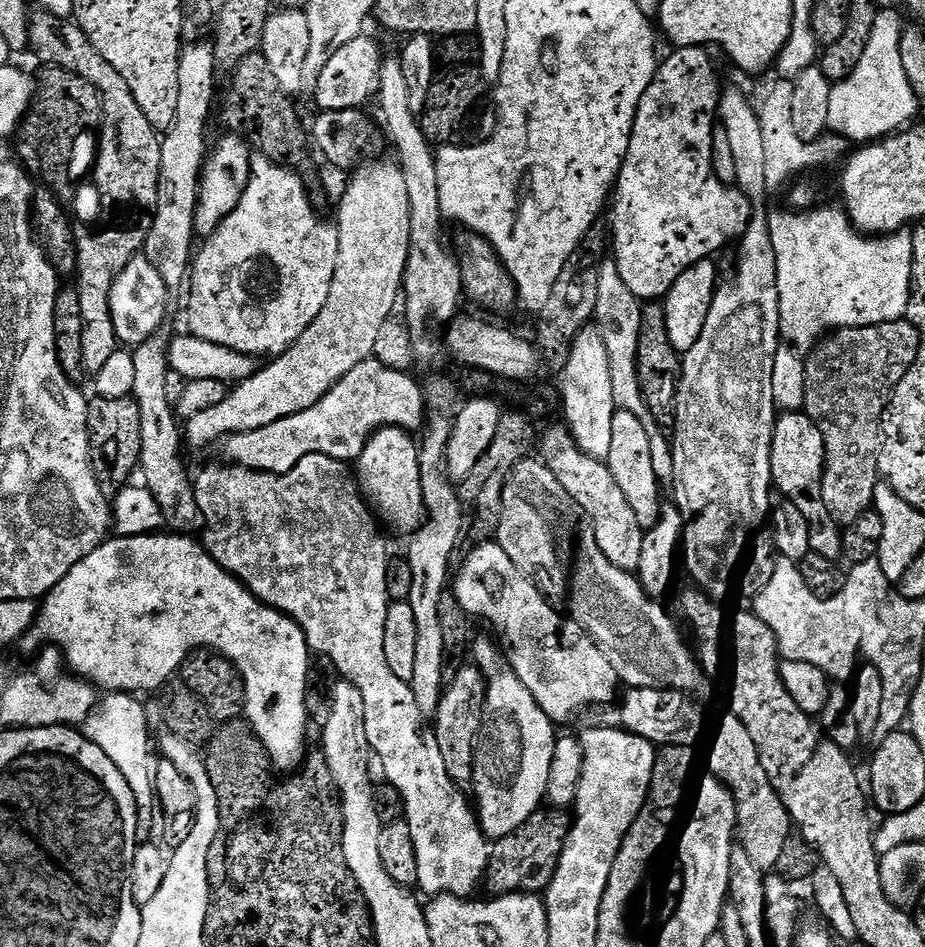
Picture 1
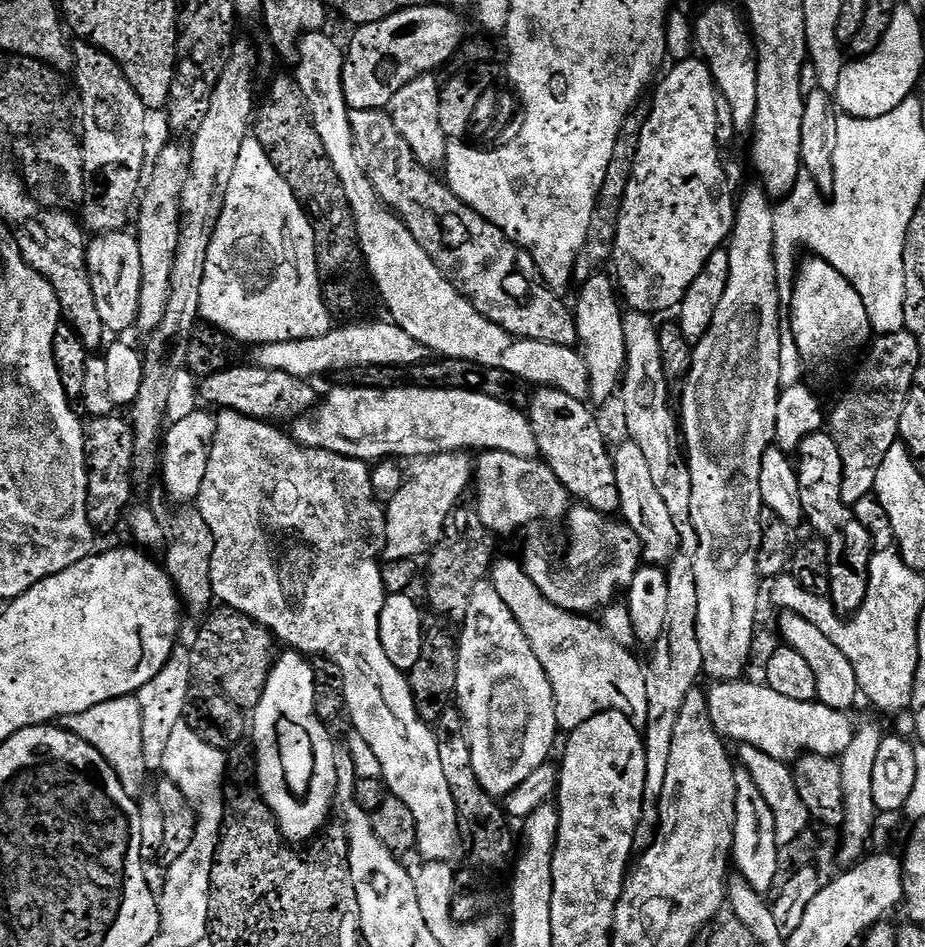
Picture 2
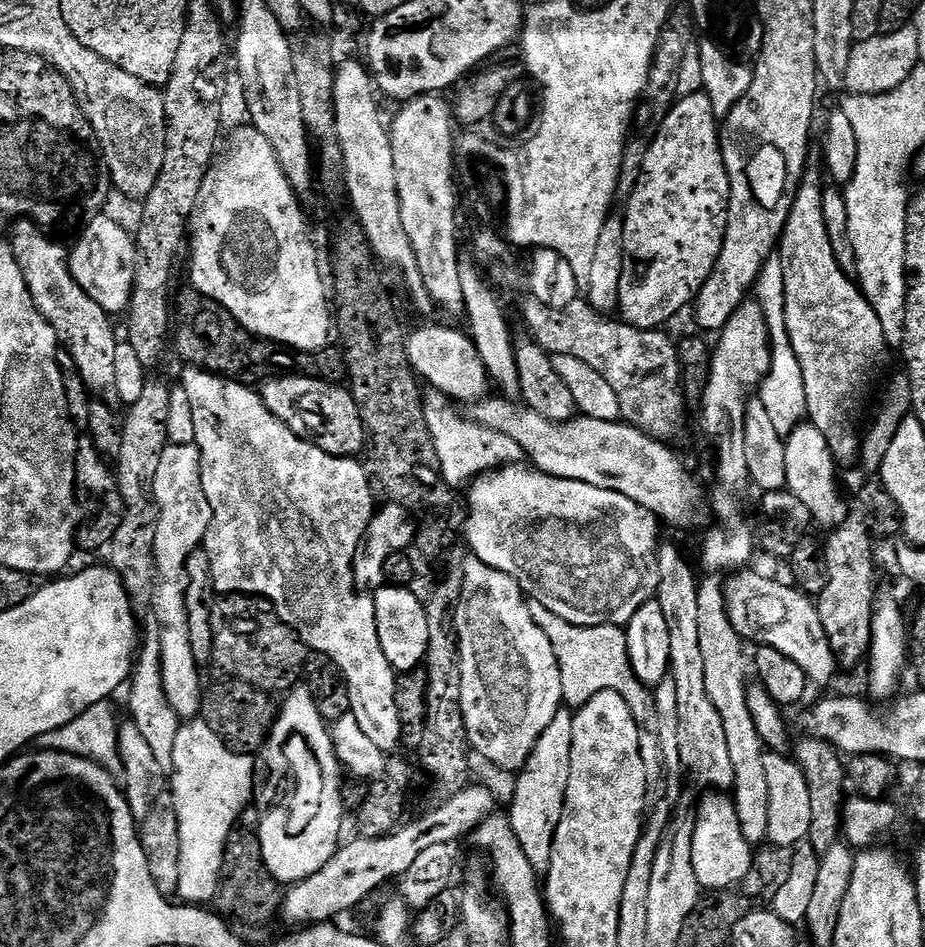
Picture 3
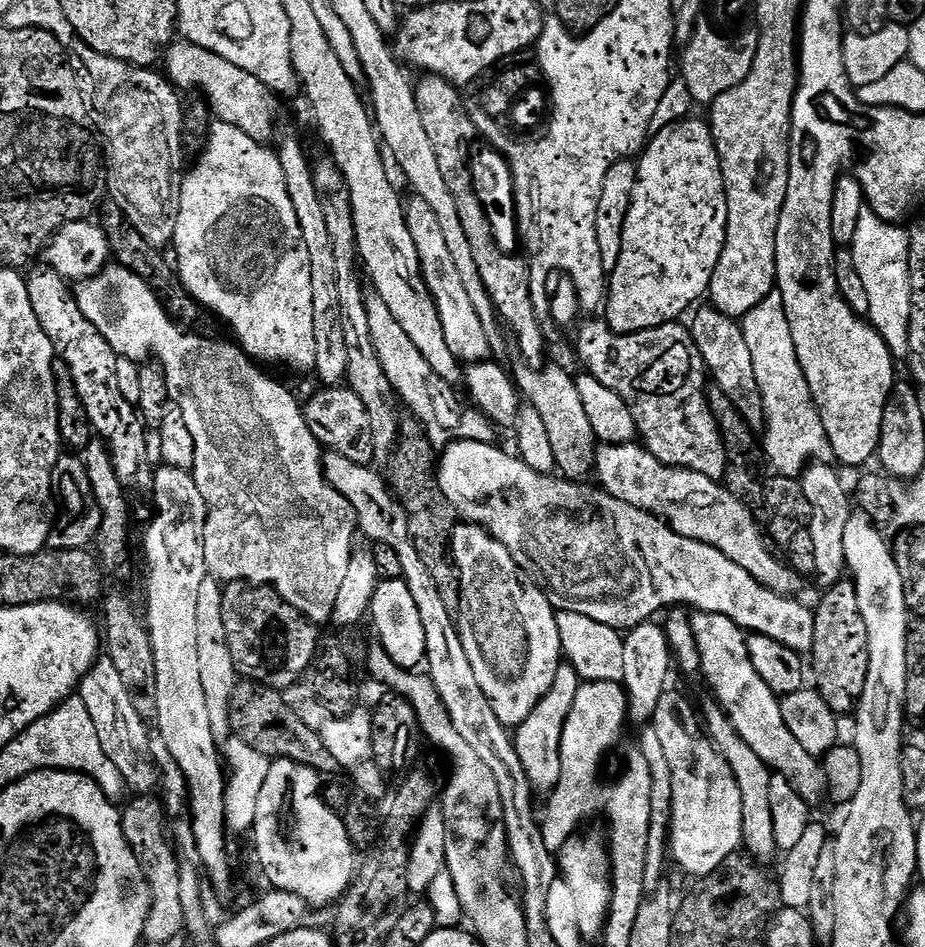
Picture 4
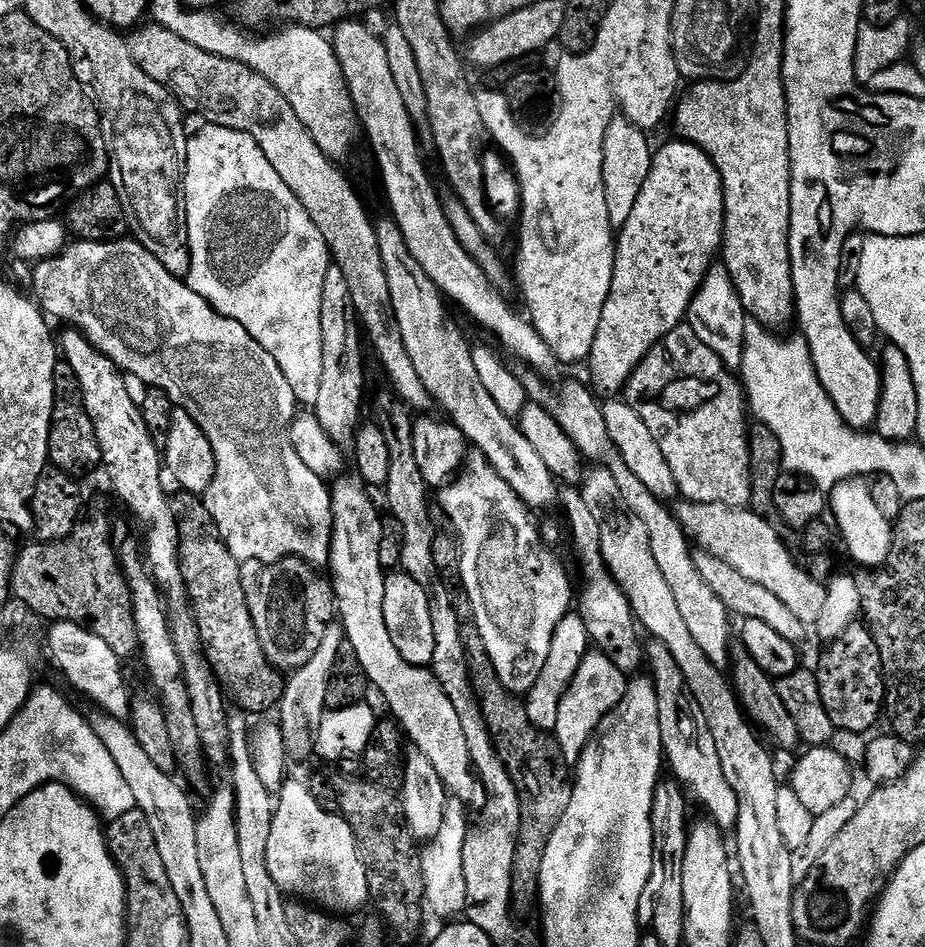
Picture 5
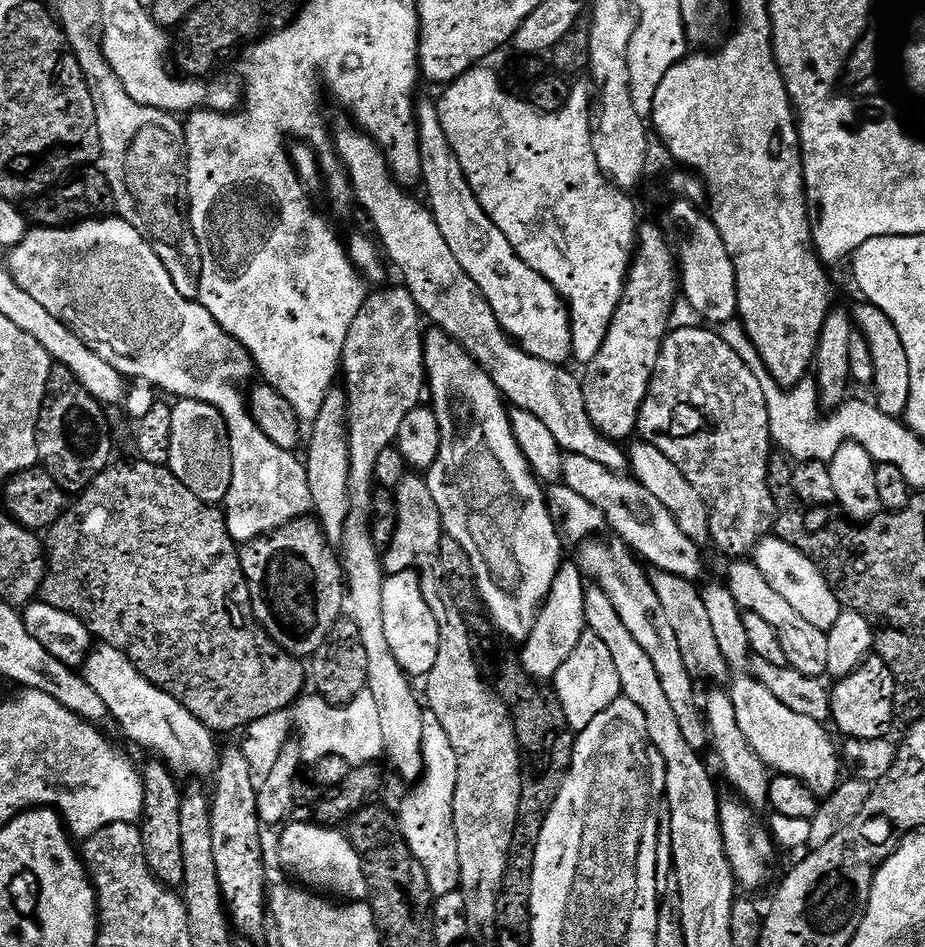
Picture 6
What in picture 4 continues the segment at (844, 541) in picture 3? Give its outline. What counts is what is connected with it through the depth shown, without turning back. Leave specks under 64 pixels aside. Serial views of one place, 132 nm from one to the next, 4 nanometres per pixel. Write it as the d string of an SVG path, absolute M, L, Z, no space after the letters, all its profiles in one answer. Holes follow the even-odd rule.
M845 578L823 593L820 605L815 605L814 642L810 653L810 668L816 671L815 687L820 696L837 714L851 713L859 705L866 690L870 650L866 634L866 618L858 608L856 585Z

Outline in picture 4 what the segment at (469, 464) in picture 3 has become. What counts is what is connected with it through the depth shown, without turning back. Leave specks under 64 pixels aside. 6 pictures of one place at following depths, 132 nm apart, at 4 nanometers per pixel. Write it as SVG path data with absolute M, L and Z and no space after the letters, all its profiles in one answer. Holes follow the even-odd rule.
M368 290L365 291L364 297L366 298L366 319L370 322L370 338L374 338L374 350L378 350L378 362L382 362L382 370L386 370L386 378L390 378L390 386L394 386L399 403L403 407L405 404L412 411L409 413L419 420L432 445L438 450L443 450L454 442L493 443L497 439L495 437L496 432L498 433L497 425L493 424L479 408L471 403L466 402L466 404L463 404L460 401L459 394L456 393L457 389L434 372L430 362L422 356L421 351L414 346L413 340L403 330L402 322L398 322L394 318L393 311L384 303L382 294L375 290Z

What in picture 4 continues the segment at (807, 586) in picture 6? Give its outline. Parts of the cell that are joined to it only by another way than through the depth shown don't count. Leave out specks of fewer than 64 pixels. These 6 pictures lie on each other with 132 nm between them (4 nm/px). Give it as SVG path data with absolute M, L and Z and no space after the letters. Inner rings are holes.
M636 442L603 445L596 454L594 476L600 479L597 481L604 491L614 498L665 520L675 532L686 538L714 546L714 550L722 550L730 562L738 562L746 574L770 590L791 597L803 590L805 577L771 552L773 549L761 525L759 528L752 517L753 509L734 498L734 494L730 494L721 481L711 480L706 478L706 474L685 468L671 468Z

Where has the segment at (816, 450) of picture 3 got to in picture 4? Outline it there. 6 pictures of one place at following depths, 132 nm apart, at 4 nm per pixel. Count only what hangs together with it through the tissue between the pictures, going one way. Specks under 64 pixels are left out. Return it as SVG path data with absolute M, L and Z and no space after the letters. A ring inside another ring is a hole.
M813 462L804 469L799 477L802 490L806 490L806 498L810 498L812 521L807 529L810 538L814 538L814 554L818 566L816 576L820 580L821 589L827 590L835 587L845 579L848 562L846 560L846 524L850 522L854 511L854 500L844 489L840 476L828 465L828 462Z

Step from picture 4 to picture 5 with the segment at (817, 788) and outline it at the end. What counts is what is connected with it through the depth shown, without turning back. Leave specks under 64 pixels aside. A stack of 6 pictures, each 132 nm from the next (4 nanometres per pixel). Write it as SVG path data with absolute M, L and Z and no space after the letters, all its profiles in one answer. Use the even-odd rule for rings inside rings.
M587 383L584 384L568 384L561 390L560 397L556 400L556 408L554 407L556 420L564 433L571 438L581 457L588 459L589 456L590 459L596 460L592 462L608 469L622 494L622 502L626 502L626 506L635 516L642 518L646 534L650 534L650 550L666 578L667 585L670 586L671 593L674 594L674 602L678 602L678 611L682 614L690 634L694 636L694 642L698 642L702 654L710 658L715 668L727 669L734 647L734 624L732 628L731 622L728 621L728 607L722 602L722 598L714 594L714 590L710 590L710 586L706 586L702 574L698 574L690 541L684 534L684 527L676 521L673 511L649 488L642 486L642 478L637 478L630 466L626 466L610 434L606 434L604 413L601 405L596 405L597 397L593 389Z

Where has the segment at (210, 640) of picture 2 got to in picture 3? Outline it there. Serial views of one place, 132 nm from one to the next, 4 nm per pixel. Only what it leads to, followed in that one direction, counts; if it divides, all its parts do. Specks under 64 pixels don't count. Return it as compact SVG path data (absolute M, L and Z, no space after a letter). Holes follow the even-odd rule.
M224 594L213 603L211 663L217 664L225 672L225 677L241 680L243 684L261 688L269 694L284 694L297 687L298 677L303 673L309 655L308 645L302 643L299 634L293 628L282 622L282 618L268 601L239 594Z

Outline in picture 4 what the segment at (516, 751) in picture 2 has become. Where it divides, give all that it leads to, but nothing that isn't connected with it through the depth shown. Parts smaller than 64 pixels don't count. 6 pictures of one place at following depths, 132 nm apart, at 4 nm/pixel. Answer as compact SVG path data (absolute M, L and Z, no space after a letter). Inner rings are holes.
M457 523L452 535L452 559L462 578L458 627L466 658L470 658L474 666L478 686L482 686L482 692L490 698L494 714L498 714L505 728L515 730L530 718L534 706L538 706L540 699L554 686L555 675L560 669L562 649L557 609L553 608L547 591L513 558L510 550L479 524Z

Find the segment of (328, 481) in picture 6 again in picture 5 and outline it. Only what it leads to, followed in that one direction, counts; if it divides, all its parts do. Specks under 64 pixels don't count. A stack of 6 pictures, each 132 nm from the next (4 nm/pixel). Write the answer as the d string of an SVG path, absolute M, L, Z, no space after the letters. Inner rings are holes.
M335 266L328 267L326 270L326 282L322 285L322 383L320 383L318 389L318 402L314 406L314 411L318 422L322 422L322 430L330 436L333 443L339 446L351 445L353 443L356 430L362 422L362 419L360 420L360 411L364 408L364 352L360 349L360 340L362 344L362 328L358 323L358 317L354 310L354 298L350 298L350 285L342 275L342 270L338 270ZM337 479L330 488L332 493L332 545L330 546L327 567L332 568L330 583L334 597L334 608L338 613L338 623L344 629L347 647L354 650L365 676L368 677L369 685L375 691L377 688L381 698L388 703L389 710L393 712L389 713L400 725L403 735L407 739L408 736L412 739L415 751L426 754L426 758L430 758L434 770L438 770L438 778L442 778L449 793L461 805L483 805L484 787L481 786L480 777L476 775L476 770L472 767L470 750L466 747L466 734L462 734L462 722L458 718L458 710L454 710L454 702L450 702L450 698L442 690L442 686L436 681L436 676L432 671L427 667L406 662L406 658L402 658L402 654L398 654L398 646L394 646L394 638L390 638L390 630L386 630L386 616L384 614L386 570L378 558L378 550L384 533L382 512L376 509L375 502L368 497L369 489L359 479L344 479Z

